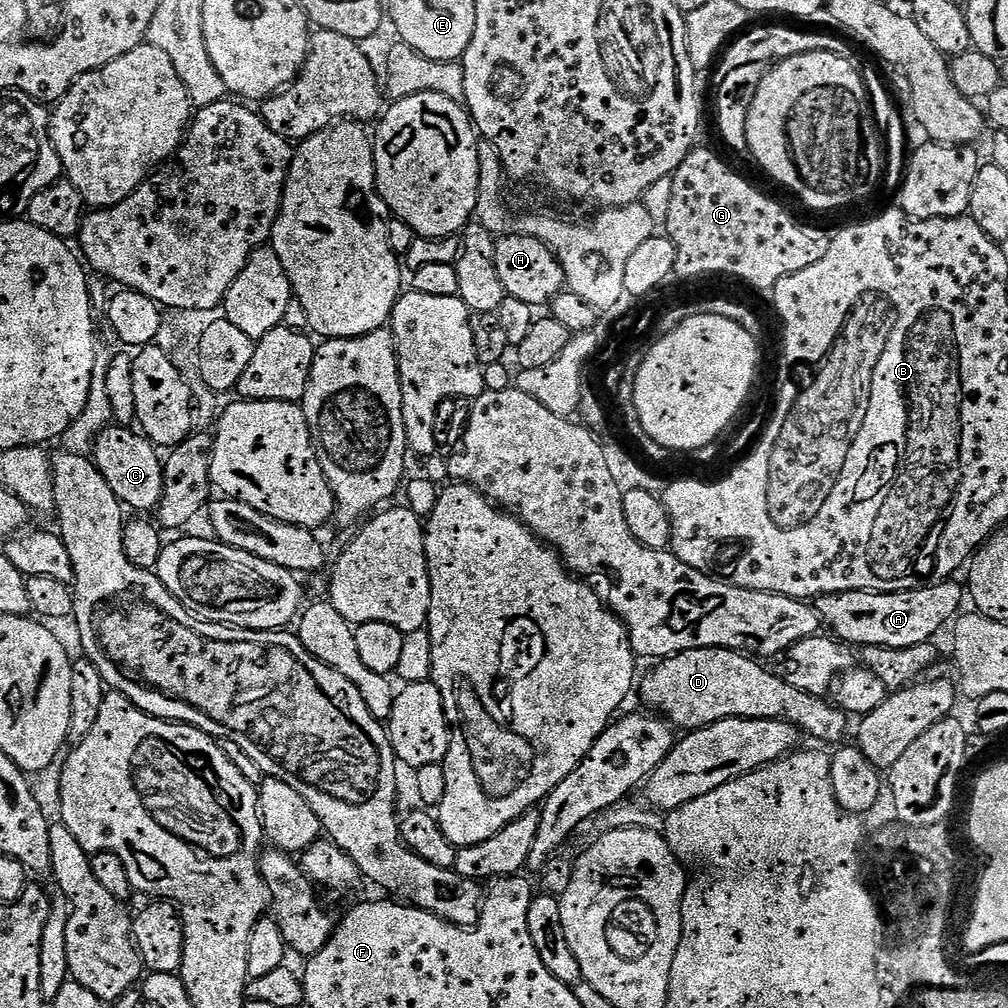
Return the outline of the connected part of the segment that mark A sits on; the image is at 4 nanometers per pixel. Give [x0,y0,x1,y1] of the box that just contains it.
[815,582,966,648]

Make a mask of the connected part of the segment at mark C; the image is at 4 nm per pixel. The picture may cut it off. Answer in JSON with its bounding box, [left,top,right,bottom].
[94,426,165,514]

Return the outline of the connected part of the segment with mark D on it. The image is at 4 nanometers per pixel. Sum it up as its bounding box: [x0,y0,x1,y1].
[644,648,850,746]

